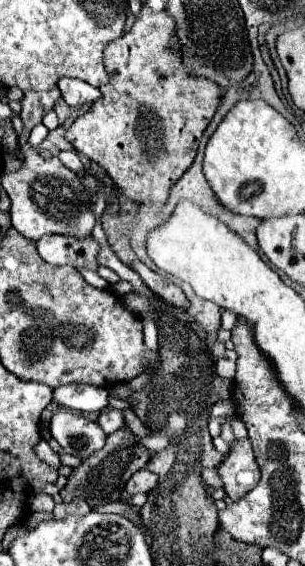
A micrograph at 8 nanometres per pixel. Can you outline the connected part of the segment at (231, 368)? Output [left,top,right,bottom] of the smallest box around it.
[216,358,236,380]

